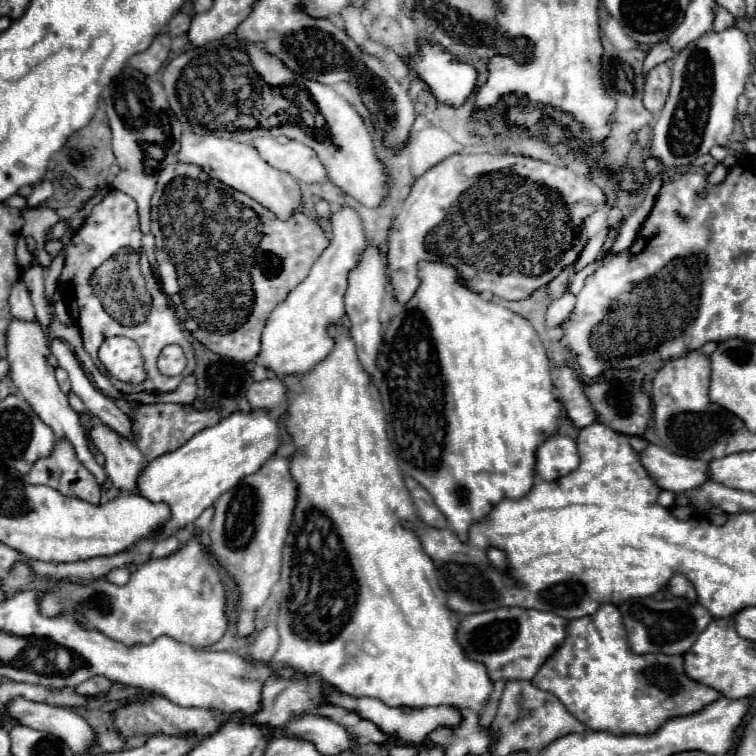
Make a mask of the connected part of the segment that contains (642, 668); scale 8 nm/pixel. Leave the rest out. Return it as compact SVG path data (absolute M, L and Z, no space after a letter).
M602 604L596 614L568 622L564 642L542 664L532 684L560 698L568 712L586 728L614 734L652 734L668 718L692 714L720 698L716 690L684 674L682 656L632 654L614 604Z

